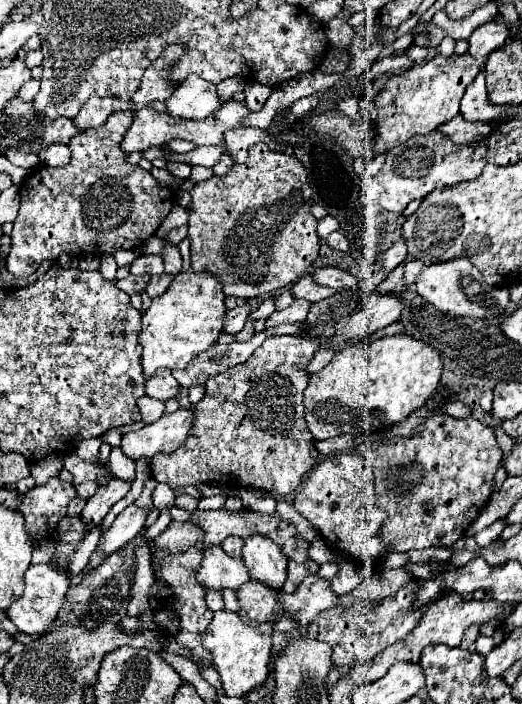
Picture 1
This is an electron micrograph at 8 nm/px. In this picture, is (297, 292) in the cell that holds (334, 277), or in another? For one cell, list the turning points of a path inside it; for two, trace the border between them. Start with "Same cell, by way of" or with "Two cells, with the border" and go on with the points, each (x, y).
Two cells, with the border (310, 272), (310, 276), (312, 276), (314, 282), (317, 282), (318, 284), (320, 284), (320, 286), (333, 288), (337, 291)

